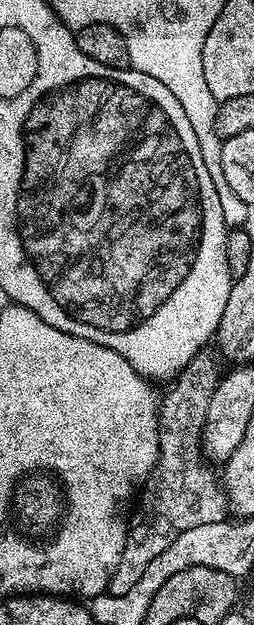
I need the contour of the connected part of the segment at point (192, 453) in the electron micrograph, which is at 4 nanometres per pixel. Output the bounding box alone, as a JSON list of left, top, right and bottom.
[108,350,228,596]

